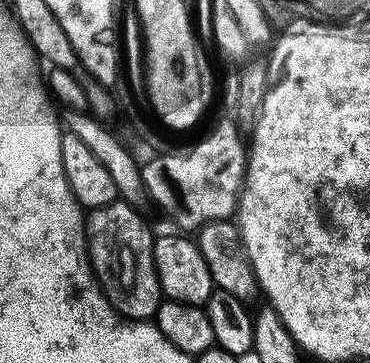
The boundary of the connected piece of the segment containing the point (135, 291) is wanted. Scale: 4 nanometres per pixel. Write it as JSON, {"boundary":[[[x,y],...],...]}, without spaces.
{"boundary":[[[117,200],[91,211],[86,218],[88,257],[113,310],[133,320],[152,320],[162,295],[152,251],[154,233],[138,210],[129,202]]]}

